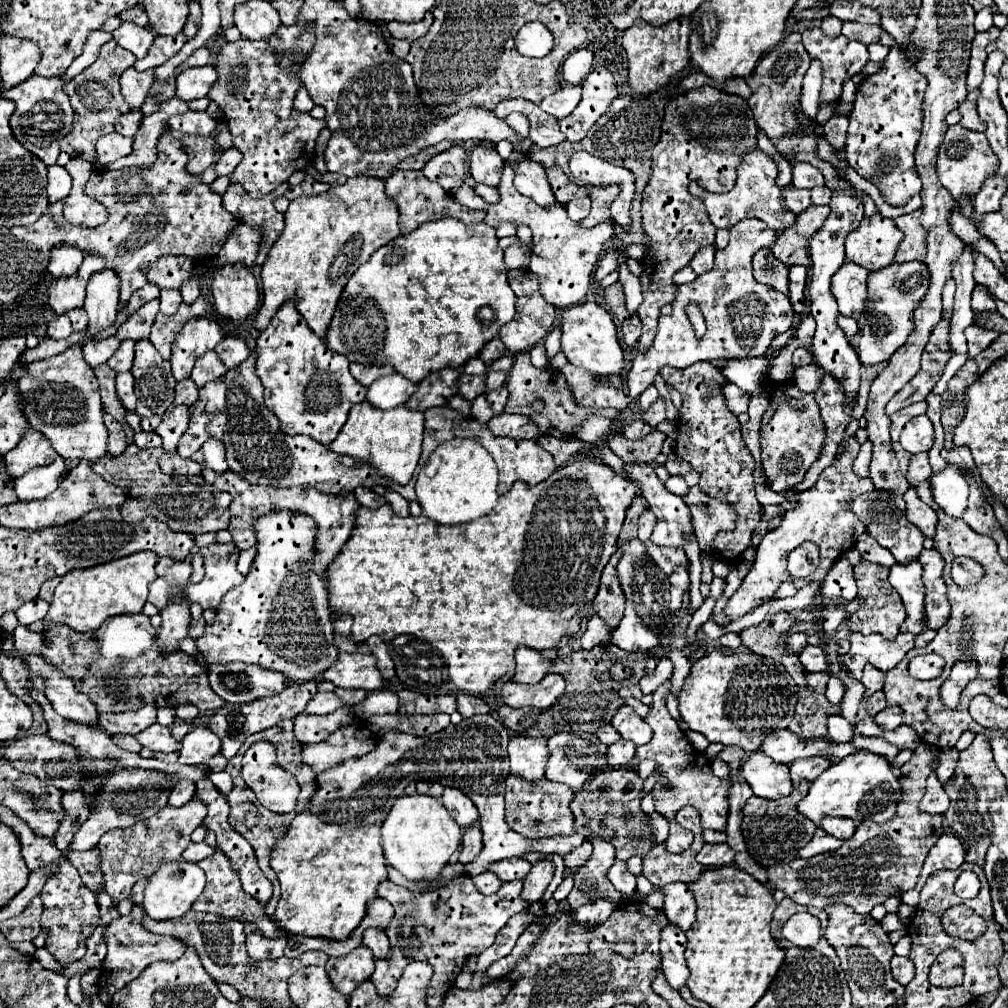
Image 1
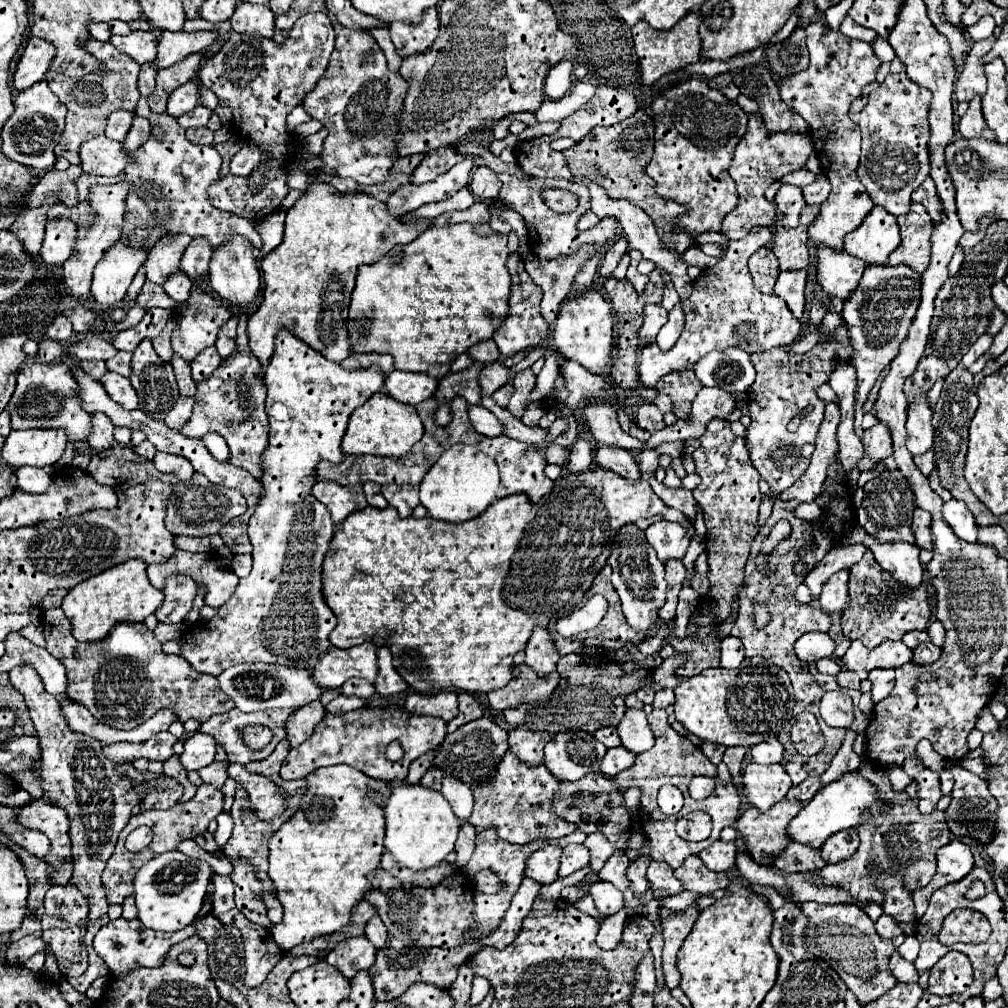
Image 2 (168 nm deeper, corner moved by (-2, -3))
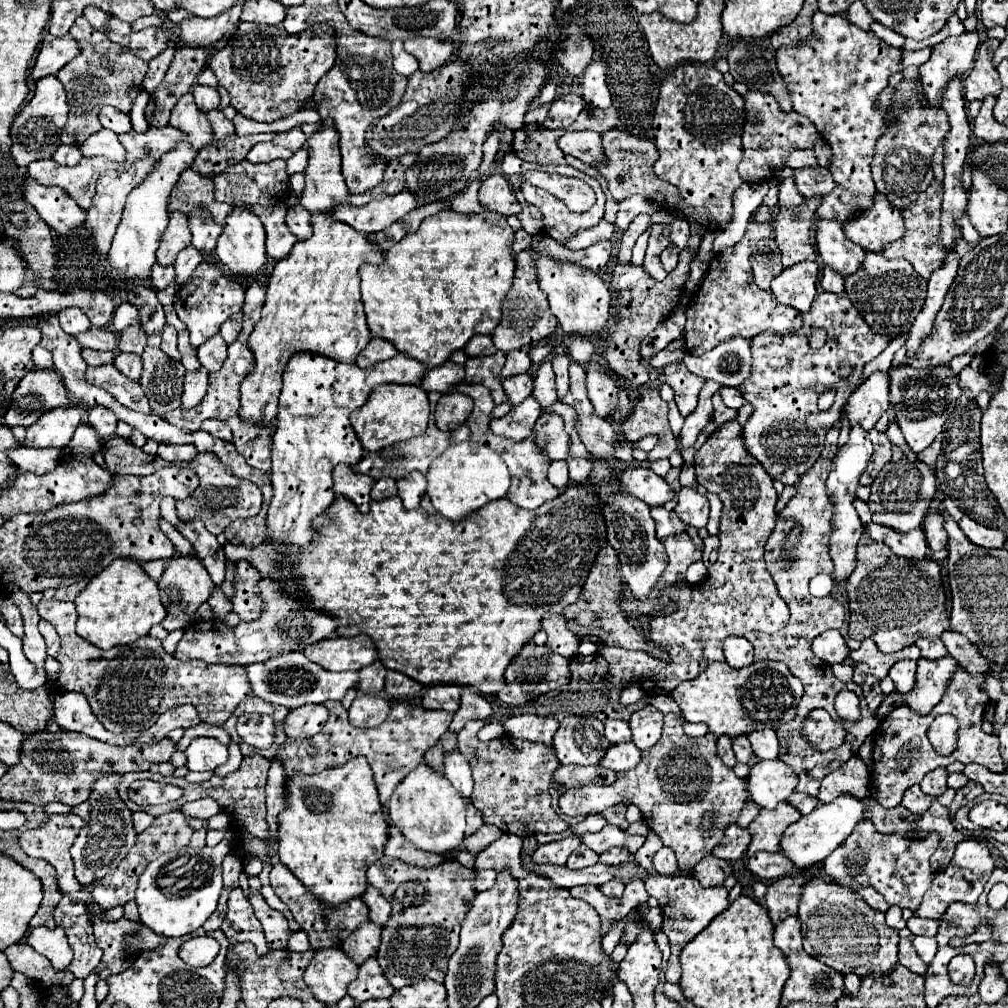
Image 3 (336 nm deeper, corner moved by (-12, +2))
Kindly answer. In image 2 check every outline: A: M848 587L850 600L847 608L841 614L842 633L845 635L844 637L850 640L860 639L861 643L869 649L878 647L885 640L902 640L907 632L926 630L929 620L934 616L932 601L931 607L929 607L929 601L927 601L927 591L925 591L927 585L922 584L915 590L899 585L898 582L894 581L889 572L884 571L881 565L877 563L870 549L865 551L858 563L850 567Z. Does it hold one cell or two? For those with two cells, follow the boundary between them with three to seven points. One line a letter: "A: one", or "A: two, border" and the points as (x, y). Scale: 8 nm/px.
A: one

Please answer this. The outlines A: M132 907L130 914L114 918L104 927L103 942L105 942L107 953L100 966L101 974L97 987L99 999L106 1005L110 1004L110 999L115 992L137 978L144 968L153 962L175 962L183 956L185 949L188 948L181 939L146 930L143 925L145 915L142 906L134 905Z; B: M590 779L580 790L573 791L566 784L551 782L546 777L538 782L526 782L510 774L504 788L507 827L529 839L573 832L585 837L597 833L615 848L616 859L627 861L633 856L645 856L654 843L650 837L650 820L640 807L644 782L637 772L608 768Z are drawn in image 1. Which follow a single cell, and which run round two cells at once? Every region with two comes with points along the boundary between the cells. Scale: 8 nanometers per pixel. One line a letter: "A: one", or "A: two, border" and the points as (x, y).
A: one
B: two, border (574, 791), (568, 807), (572, 814), (575, 831)

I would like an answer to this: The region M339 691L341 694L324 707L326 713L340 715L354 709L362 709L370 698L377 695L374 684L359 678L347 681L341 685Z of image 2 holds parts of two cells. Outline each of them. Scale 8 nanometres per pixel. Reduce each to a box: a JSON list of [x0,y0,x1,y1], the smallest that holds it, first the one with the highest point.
[[339,678,376,700],[325,695,368,715]]

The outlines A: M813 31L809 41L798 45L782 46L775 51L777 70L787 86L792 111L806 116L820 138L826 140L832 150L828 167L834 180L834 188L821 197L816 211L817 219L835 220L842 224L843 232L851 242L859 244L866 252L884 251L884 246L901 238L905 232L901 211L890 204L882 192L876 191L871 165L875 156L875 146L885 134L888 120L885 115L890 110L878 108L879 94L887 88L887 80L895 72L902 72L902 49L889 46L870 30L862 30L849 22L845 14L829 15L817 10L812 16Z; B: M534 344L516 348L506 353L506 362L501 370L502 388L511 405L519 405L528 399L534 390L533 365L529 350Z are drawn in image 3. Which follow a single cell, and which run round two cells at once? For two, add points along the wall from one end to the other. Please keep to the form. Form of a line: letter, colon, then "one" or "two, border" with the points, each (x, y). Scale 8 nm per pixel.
A: two, border (875, 190), (872, 196), (872, 203), (847, 219), (842, 225)
B: two, border (530, 372), (524, 371), (502, 379)

